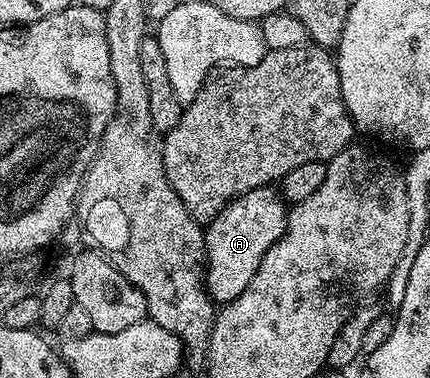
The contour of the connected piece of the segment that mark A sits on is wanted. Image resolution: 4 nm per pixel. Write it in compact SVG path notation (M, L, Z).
M273 185L252 188L244 196L234 198L205 227L206 235L206 291L215 303L236 300L240 292L252 284L264 252L280 240L286 231L287 203Z

